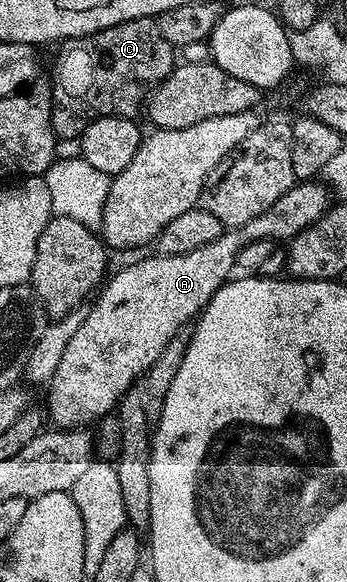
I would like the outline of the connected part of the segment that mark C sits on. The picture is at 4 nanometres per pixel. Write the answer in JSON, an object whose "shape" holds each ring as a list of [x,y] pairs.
{"shape":[[[152,16],[124,20],[110,28],[92,32],[89,36],[75,36],[64,41],[57,52],[57,61],[53,64],[53,109],[51,122],[53,134],[57,140],[80,137],[87,126],[100,116],[136,117],[142,111],[150,93],[157,88],[175,67],[173,45],[159,34],[159,26]]]}

